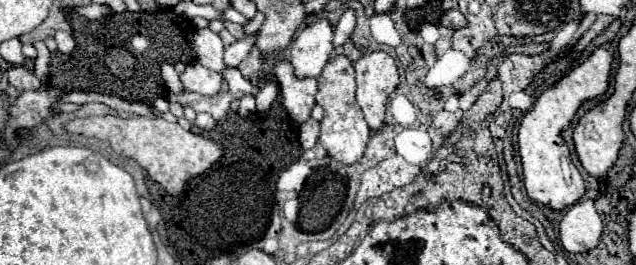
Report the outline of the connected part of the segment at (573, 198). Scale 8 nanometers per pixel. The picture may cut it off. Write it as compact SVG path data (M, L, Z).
M596 47L594 53L582 65L564 75L556 85L548 87L524 115L518 131L518 149L524 165L524 187L532 201L544 203L552 209L564 209L582 199L584 179L572 163L568 145L564 143L560 133L570 125L578 107L584 101L594 99L608 89L610 67L612 53L604 47Z

